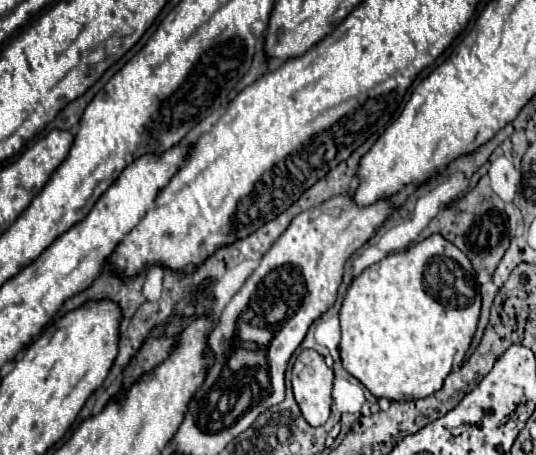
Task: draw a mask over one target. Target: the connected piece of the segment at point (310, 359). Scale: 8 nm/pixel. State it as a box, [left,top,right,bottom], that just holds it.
[292,349,334,427]

